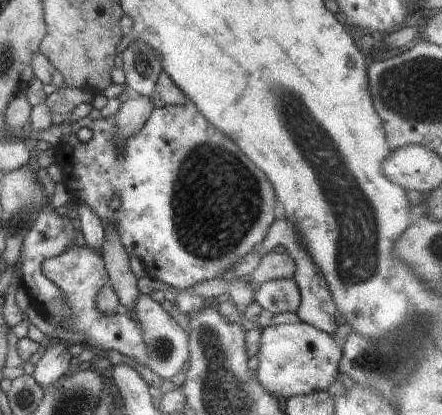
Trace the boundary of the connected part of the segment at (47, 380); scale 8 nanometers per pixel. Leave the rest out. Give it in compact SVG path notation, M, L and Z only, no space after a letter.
M53 339L46 346L39 361L35 365L32 377L42 386L50 387L63 377L74 362L67 351L69 344L65 340Z

